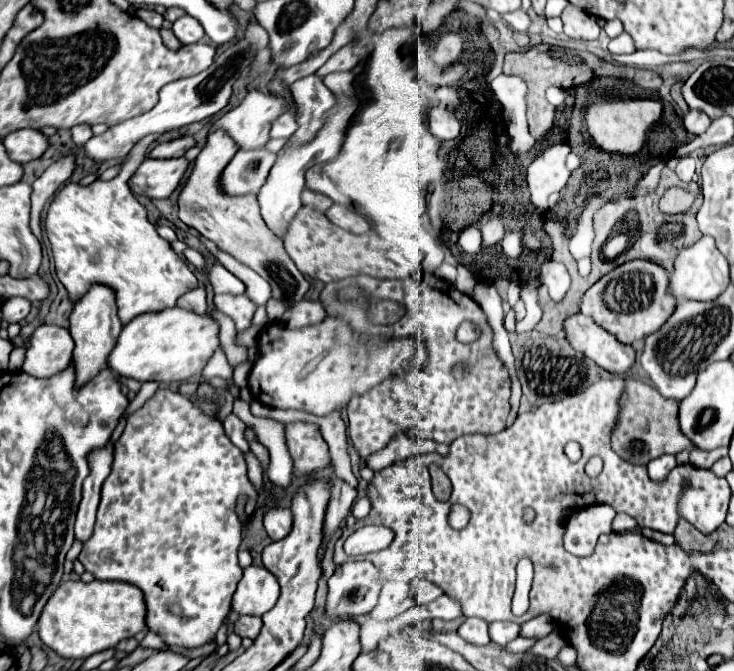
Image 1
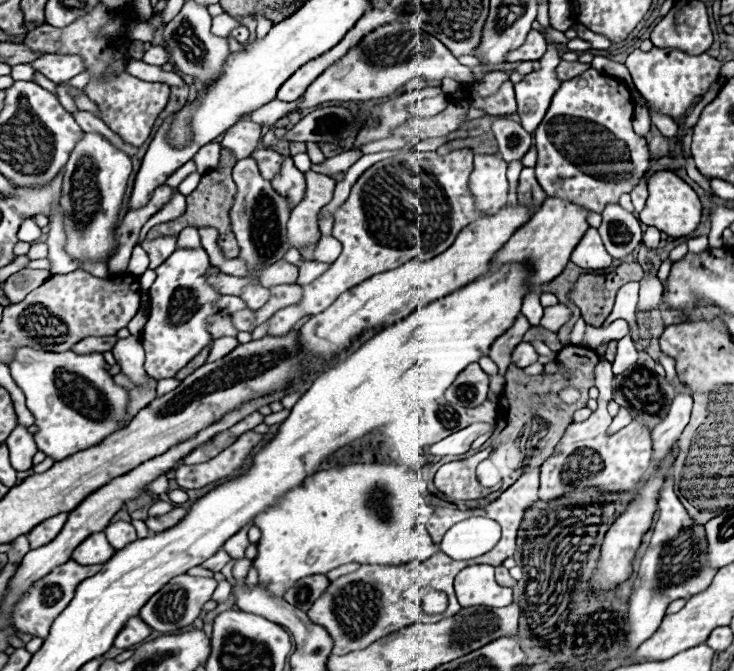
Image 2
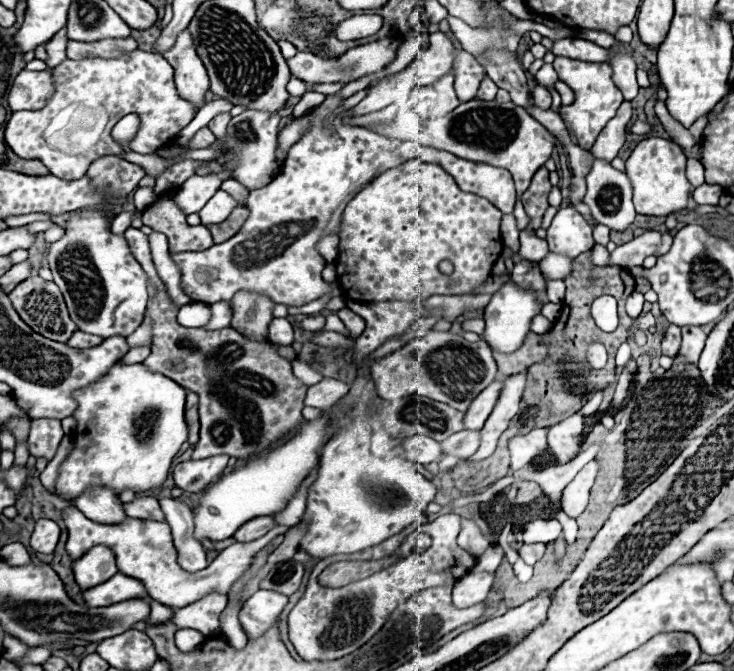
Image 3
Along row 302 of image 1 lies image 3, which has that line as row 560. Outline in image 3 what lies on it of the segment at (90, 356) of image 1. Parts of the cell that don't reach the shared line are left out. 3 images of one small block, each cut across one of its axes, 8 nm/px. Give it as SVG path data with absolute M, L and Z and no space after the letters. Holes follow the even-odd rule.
M94 546L74 562L74 578L80 588L92 588L102 584L110 576L118 574L114 552L106 546Z

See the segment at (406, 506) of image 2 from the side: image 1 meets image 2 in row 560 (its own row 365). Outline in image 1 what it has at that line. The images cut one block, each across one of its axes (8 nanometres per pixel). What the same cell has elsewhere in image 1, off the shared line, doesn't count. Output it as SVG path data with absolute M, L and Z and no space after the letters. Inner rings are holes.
M332 316L300 330L268 324L258 336L258 352L260 358L254 362L248 376L248 388L254 400L270 408L304 410L316 416L344 408L352 396L370 390L370 386L380 384L398 370L410 368L410 364L426 364L426 348L418 336L378 342L376 338L354 334L346 322Z

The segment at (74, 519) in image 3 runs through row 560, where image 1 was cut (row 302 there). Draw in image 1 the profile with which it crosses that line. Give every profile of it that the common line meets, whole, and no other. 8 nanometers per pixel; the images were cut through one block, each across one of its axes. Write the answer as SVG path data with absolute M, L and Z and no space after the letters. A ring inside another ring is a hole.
M148 134L138 140L118 176L108 182L94 180L88 186L68 182L52 200L44 224L52 246L56 274L66 286L70 300L76 302L94 282L106 284L116 292L122 324L128 324L132 318L146 312L174 308L182 294L198 288L192 270L170 244L160 238L156 226L146 218L146 208L136 200L128 186L130 176L146 160L148 146L158 138L158 134ZM216 294L214 296L214 308L226 316L230 316L236 324L236 330L244 330L250 326L250 320L254 316L256 304L246 296L234 296L234 294Z

